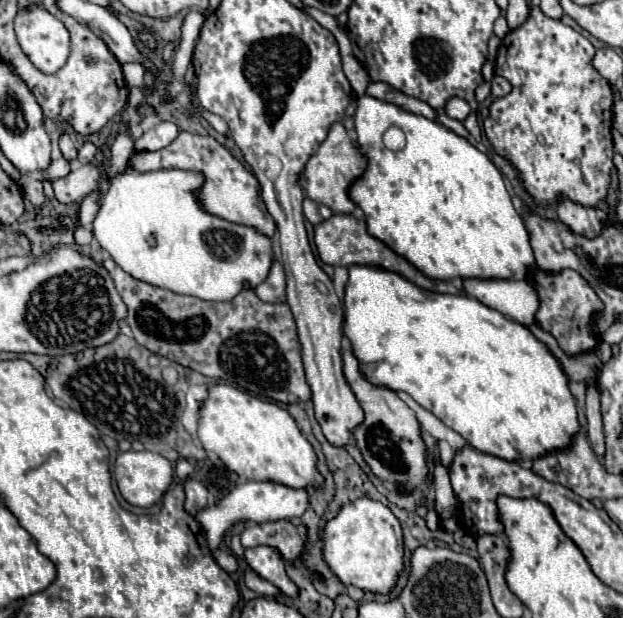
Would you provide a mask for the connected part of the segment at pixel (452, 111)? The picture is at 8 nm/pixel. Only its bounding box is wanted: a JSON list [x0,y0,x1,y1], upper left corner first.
[444,98,470,122]

